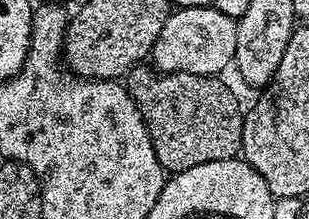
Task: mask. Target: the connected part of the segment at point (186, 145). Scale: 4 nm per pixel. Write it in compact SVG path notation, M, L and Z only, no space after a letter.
M137 67L127 74L126 88L128 94L134 99L134 103L140 109L140 114L144 116L146 127L150 131L150 139L154 143L154 155L158 155L158 163L162 166L165 174L181 173L182 171L190 171L190 167L198 167L201 163L218 163L222 159L230 159L231 157L239 158L242 153L242 127L246 116L245 110L240 110L240 101L232 94L232 89L226 82L220 81L219 76L213 75L190 75L189 73L161 73L155 68Z

